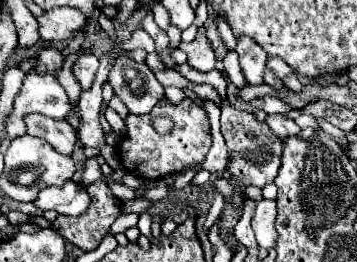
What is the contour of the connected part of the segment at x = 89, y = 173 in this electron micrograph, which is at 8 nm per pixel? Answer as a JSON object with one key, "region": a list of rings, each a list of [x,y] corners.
{"region":[[[88,159],[88,161],[86,161],[86,167],[84,167],[84,173],[82,173],[82,185],[88,187],[88,185],[92,185],[94,181],[103,178],[103,175],[98,161],[96,161],[96,159]]]}

